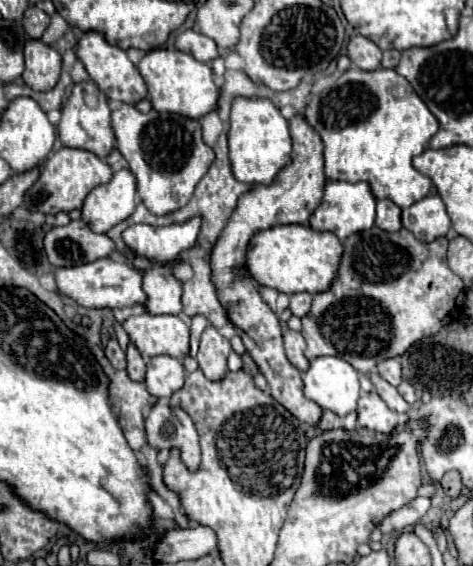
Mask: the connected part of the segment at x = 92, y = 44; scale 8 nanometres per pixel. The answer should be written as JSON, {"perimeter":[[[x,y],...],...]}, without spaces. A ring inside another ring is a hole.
{"perimeter":[[[86,31],[86,33],[82,33],[82,37],[78,39],[74,51],[76,51],[76,57],[84,63],[88,75],[92,77],[92,81],[98,85],[100,91],[106,93],[108,99],[118,99],[122,103],[136,105],[140,99],[144,99],[148,95],[146,83],[140,77],[140,73],[134,67],[134,63],[126,57],[126,51],[120,49],[120,47],[116,47],[116,45],[110,45],[104,39],[102,33],[98,33],[98,31]]]}

